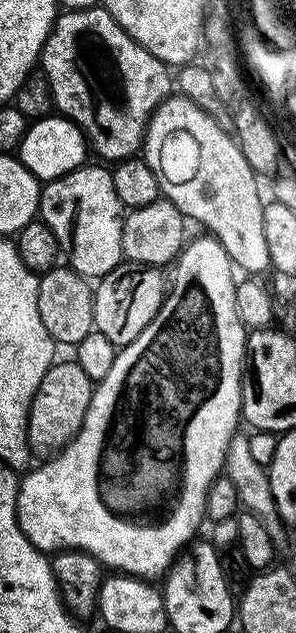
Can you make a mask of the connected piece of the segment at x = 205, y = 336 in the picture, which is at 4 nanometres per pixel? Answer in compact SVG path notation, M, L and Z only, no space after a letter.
M204 237L198 242L186 241L181 253L177 255L175 259L177 271L174 272L173 278L171 274L171 285L168 287L159 312L153 317L151 324L147 324L147 328L139 332L134 342L118 349L115 364L111 364L111 372L107 372L107 376L103 376L103 380L96 383L91 408L87 408L85 423L82 424L80 432L73 437L72 442L64 450L42 461L45 462L42 466L34 465L25 475L30 474L20 479L19 490L22 495L37 494L37 506L41 509L42 539L40 538L40 541L49 542L50 551L84 550L85 553L92 554L102 567L110 571L132 574L134 578L157 580L173 565L178 553L194 541L196 534L193 533L200 528L201 521L206 521L205 505L209 489L212 488L216 478L222 477L227 448L238 433L237 422L239 426L242 421L241 379L245 373L247 361L245 353L247 328L239 320L239 312L235 308L237 282L235 277L233 278L234 264L216 238Z

